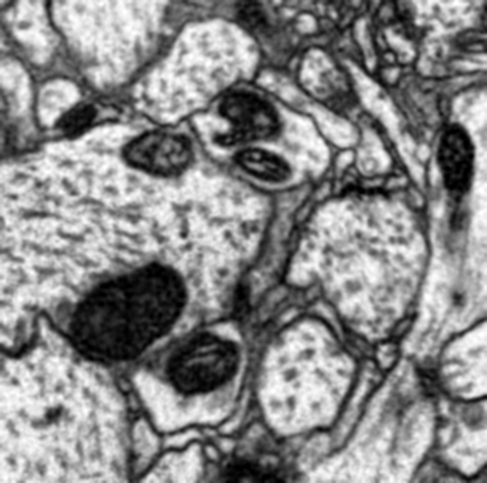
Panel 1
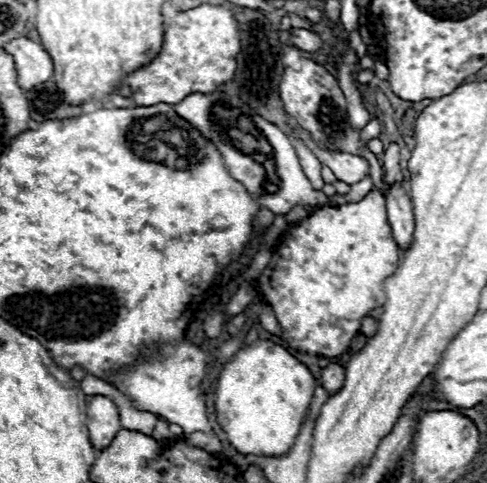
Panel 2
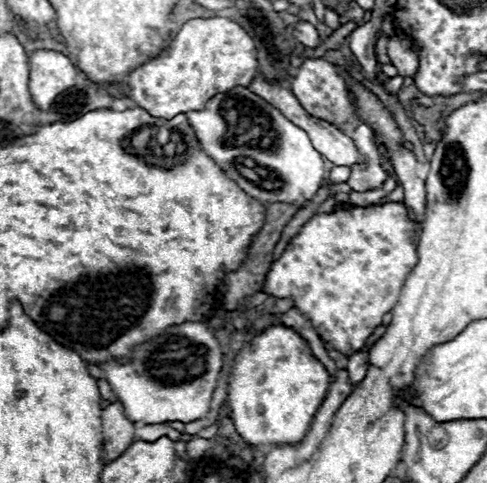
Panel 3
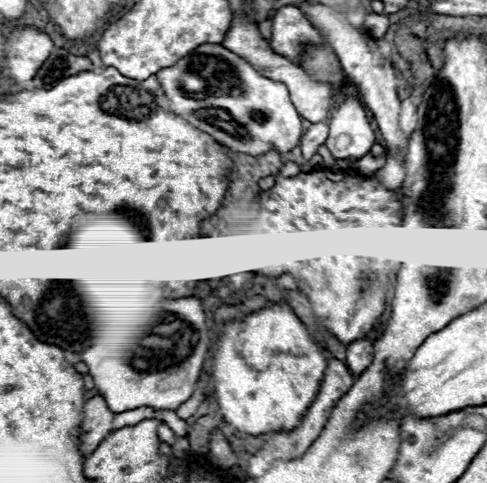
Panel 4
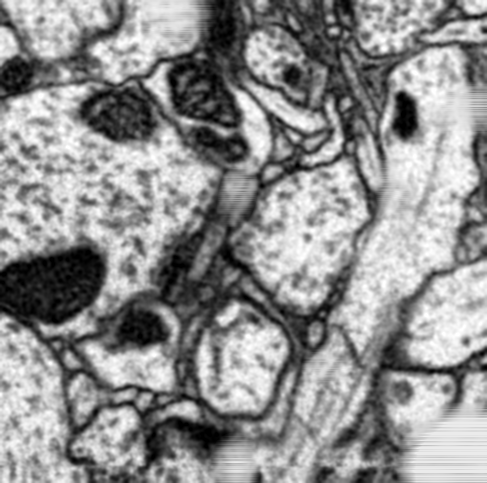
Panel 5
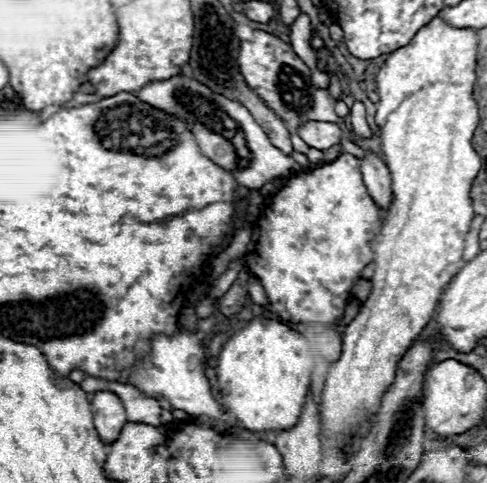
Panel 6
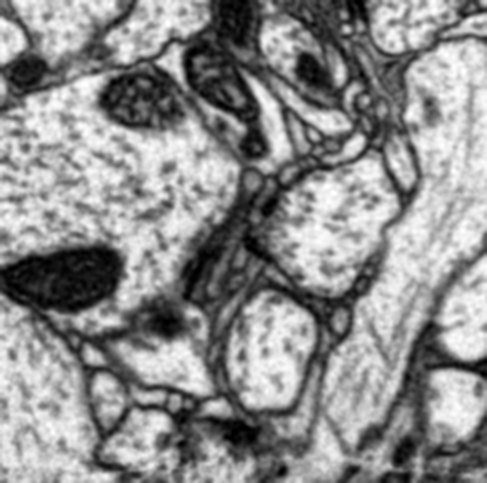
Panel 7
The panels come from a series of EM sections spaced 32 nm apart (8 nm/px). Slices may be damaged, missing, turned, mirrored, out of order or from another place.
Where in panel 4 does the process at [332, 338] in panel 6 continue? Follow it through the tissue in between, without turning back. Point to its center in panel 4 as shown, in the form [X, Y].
[360, 355]

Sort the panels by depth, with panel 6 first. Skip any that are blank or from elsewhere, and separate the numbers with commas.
6, 2, 7, 5, 3, 1, 4

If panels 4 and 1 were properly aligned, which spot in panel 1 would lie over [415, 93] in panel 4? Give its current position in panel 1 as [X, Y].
[428, 134]

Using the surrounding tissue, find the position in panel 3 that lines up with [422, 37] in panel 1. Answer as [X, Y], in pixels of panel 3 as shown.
[426, 50]

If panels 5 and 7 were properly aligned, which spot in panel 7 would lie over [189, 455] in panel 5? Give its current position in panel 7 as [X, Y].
[222, 454]

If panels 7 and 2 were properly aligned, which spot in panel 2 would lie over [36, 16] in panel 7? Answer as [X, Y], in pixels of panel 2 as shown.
[64, 44]

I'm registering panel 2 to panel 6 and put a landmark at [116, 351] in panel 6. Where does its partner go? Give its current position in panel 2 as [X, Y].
[120, 358]

